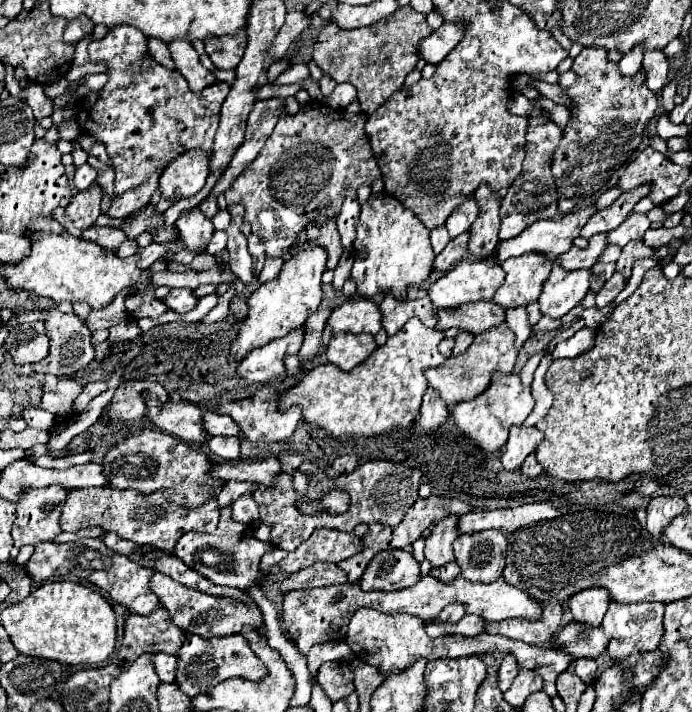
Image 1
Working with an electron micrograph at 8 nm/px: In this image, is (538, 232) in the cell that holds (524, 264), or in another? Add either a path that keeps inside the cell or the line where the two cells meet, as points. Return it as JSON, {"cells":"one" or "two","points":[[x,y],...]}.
{"cells":"two","points":[[501,264],[503,261],[506,261],[511,257],[523,255],[523,253],[539,254],[544,256],[544,258],[553,261]]}

